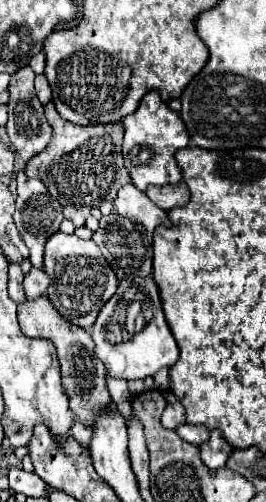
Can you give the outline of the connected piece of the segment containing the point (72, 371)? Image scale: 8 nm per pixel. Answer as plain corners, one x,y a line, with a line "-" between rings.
38,297
36,301
26,301
18,305
18,321
20,329
26,337
32,339
50,339
58,351
58,361
60,361
60,371
62,371
62,385
66,391
66,397
70,401
70,411
76,415
80,423
84,423
88,429
94,429
94,421
102,415
112,411
112,397
110,391
104,383
106,369
98,357
94,357
94,341
90,333
82,327
72,325
64,317
54,311
50,305
48,297

